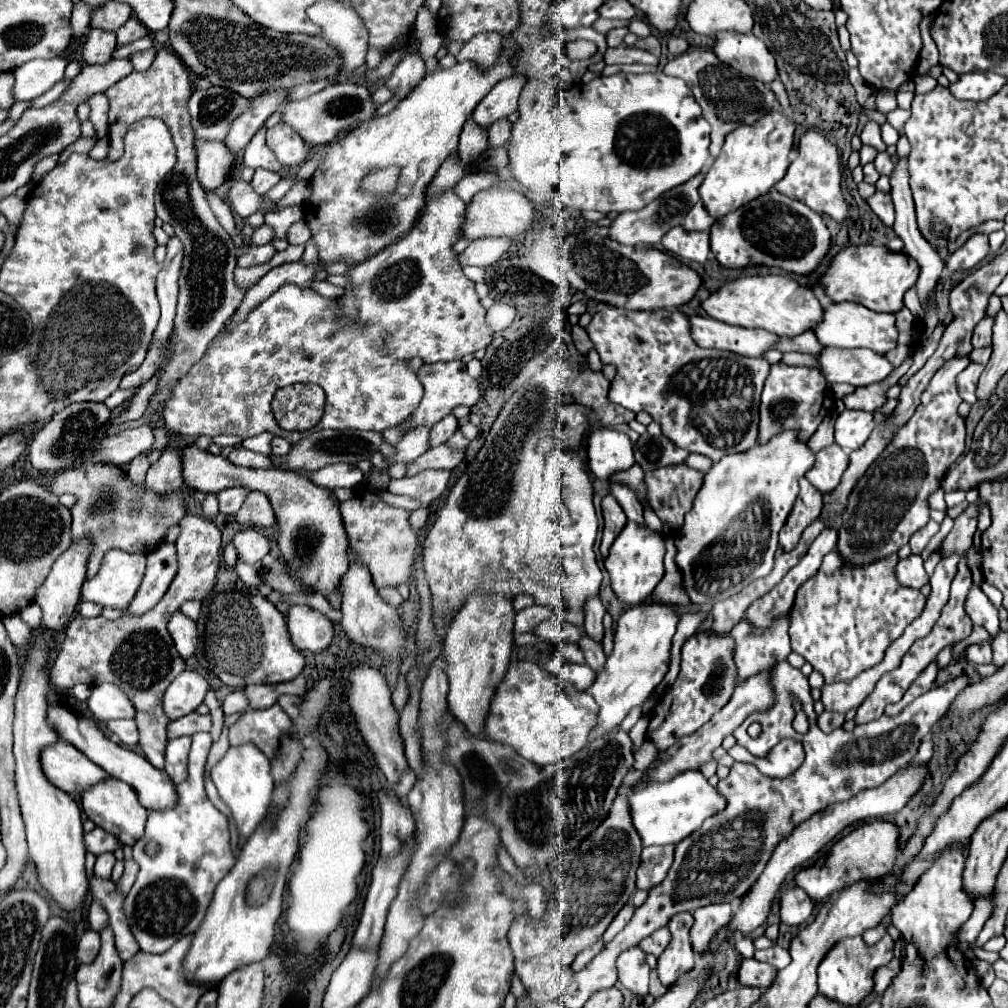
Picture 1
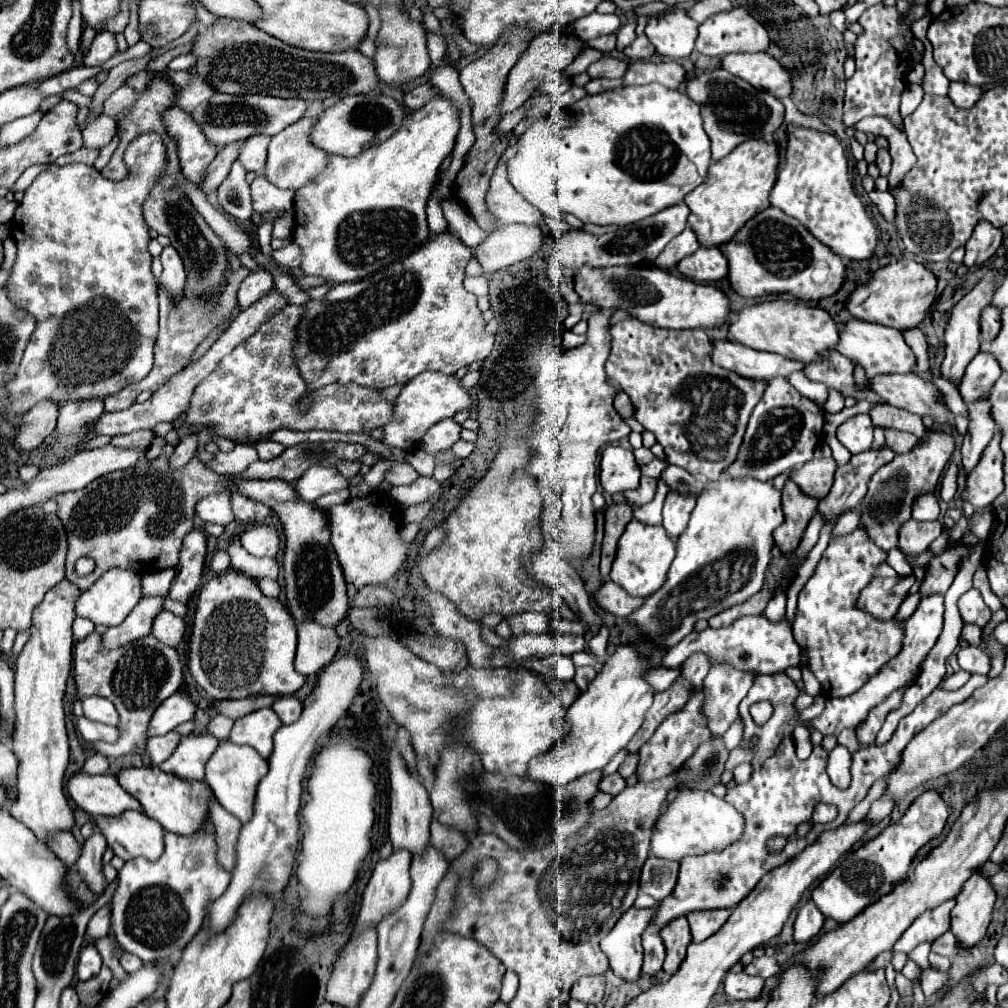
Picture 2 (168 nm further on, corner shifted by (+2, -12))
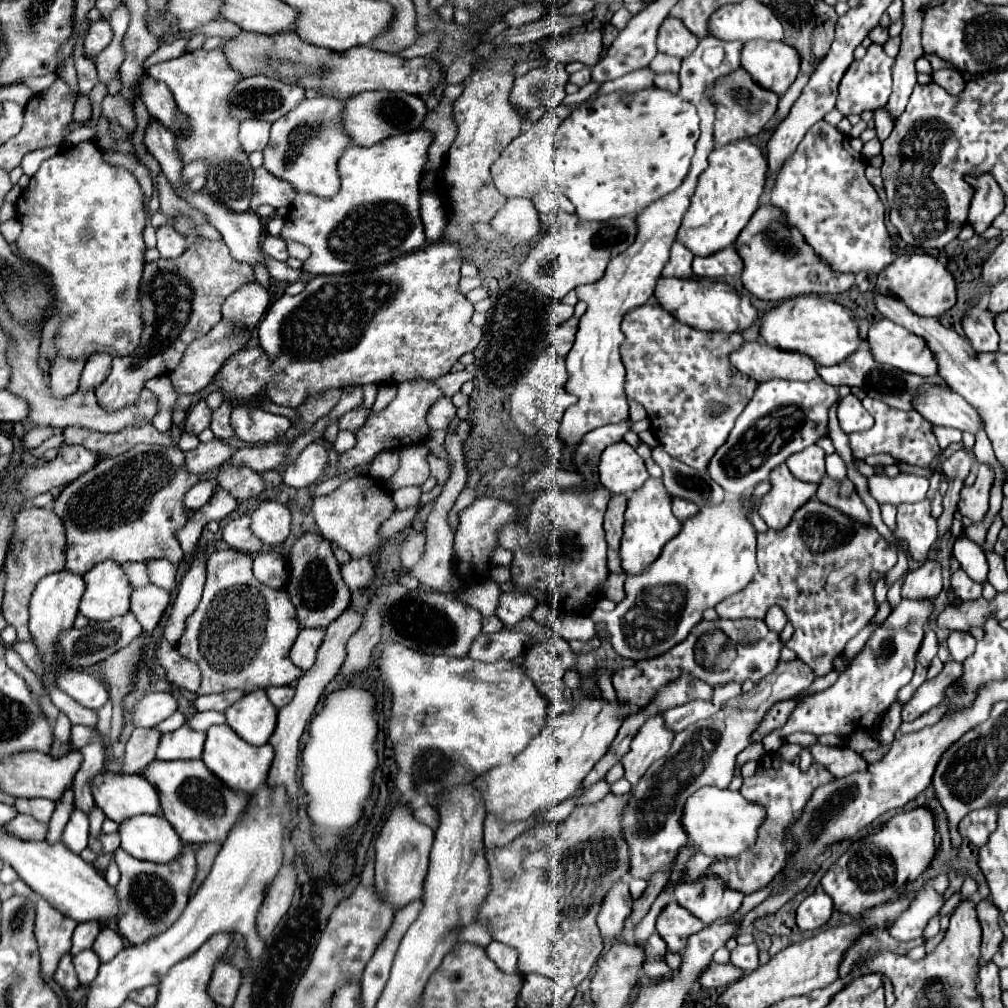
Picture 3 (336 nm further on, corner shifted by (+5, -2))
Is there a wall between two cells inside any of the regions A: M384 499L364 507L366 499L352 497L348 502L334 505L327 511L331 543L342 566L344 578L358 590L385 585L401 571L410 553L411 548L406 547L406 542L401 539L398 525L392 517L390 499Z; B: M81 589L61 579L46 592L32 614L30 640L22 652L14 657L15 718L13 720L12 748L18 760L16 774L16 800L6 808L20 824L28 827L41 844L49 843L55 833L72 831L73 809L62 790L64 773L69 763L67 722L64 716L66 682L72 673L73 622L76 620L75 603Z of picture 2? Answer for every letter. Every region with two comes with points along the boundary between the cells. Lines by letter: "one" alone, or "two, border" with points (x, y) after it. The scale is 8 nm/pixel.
A: one
B: one

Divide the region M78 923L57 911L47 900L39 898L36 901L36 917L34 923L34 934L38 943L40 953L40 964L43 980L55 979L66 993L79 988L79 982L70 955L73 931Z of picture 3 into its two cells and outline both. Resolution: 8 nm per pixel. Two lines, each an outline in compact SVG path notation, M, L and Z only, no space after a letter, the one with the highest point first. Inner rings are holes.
M47 900L36 901L34 934L40 953L43 980L54 977L57 964L65 953L70 953L73 931L78 923L57 911Z
M65 953L57 964L54 979L66 993L70 993L79 988L79 982L75 973L70 953Z

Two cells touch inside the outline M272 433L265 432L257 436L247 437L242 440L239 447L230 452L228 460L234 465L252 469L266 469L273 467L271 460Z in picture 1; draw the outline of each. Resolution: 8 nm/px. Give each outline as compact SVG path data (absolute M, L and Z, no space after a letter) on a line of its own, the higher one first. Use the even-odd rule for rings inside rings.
M269 432L261 433L257 436L253 435L253 437L247 437L245 440L243 439L241 446L243 446L245 449L248 449L249 451L256 451L256 453L262 453L267 457L271 457L272 445L270 445L270 443L272 443L274 436L275 435Z
M243 446L235 447L230 452L228 460L234 465L241 467L247 467L252 469L266 469L273 467L273 463L270 456L266 456L262 453L256 453L256 451L249 451Z

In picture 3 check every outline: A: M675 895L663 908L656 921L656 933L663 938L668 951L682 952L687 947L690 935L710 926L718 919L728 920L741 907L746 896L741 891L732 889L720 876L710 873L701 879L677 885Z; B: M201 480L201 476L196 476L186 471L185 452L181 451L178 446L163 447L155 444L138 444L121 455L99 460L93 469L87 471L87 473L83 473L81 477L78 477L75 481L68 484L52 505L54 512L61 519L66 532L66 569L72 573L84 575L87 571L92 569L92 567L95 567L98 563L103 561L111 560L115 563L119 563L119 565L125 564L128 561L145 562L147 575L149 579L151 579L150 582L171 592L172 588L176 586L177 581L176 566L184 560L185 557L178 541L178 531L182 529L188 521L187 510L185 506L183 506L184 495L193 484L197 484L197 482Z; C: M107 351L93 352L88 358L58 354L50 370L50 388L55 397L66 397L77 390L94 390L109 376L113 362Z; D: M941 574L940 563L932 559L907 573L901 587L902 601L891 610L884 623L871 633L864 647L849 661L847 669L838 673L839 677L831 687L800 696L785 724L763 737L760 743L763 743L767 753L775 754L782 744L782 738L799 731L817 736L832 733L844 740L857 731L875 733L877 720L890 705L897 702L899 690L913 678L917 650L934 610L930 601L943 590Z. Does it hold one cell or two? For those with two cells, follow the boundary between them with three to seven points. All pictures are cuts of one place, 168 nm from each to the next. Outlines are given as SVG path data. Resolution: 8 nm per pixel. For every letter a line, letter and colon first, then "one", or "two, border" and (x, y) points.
A: two, border (673, 899), (694, 914), (705, 926)
B: two, border (145, 562), (149, 558), (164, 558), (175, 566)
C: two, border (88, 358), (80, 374), (78, 389)
D: two, border (903, 599), (917, 600), (930, 600)

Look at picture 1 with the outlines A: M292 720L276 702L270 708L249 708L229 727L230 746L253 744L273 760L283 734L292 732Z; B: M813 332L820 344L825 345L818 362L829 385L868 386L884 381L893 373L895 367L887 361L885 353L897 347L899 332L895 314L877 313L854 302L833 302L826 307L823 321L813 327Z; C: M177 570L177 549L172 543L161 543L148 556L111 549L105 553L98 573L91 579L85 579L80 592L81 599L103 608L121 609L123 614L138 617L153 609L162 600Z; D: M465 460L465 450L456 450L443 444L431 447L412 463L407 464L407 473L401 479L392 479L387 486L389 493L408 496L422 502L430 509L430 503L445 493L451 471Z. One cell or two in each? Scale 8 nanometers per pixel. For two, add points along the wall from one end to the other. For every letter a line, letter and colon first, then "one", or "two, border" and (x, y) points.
A: one
B: two, border (825, 346), (830, 345), (838, 348), (865, 347), (884, 355)
C: two, border (147, 556), (141, 583), (124, 610)
D: two, border (450, 471), (441, 468), (426, 468), (412, 476), (406, 476)

